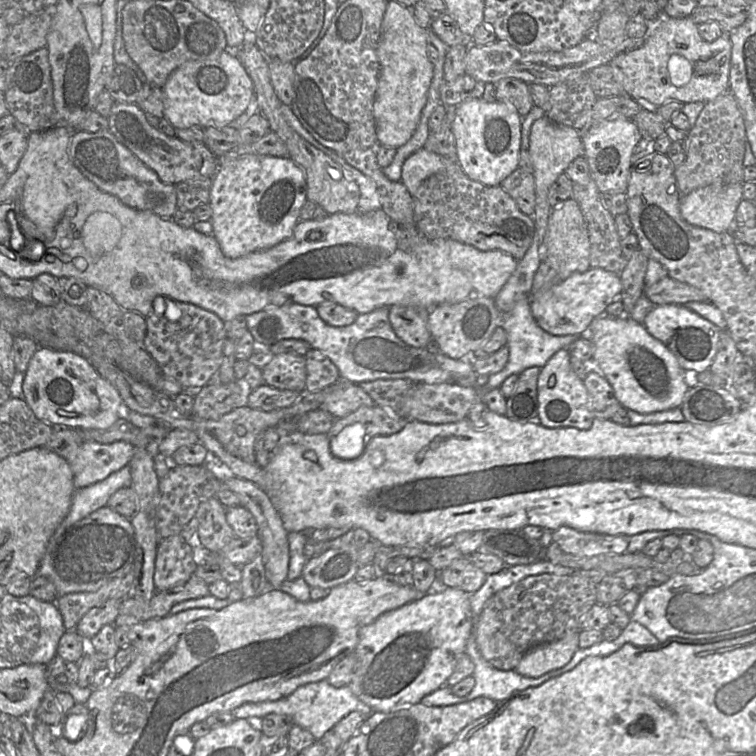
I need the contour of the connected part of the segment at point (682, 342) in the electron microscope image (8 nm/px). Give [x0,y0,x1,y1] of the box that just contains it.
[643,304,721,373]

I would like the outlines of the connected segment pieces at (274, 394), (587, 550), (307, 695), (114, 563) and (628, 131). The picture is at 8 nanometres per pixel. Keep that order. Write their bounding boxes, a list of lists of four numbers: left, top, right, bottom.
[[247,384,302,411],[552,526,629,557],[231,679,373,741],[53,505,136,583],[581,117,641,193]]

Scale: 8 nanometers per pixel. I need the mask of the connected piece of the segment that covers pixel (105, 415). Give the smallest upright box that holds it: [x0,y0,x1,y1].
[22,347,123,429]

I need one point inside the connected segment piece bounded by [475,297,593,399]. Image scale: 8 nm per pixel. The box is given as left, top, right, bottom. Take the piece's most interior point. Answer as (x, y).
(529, 345)

